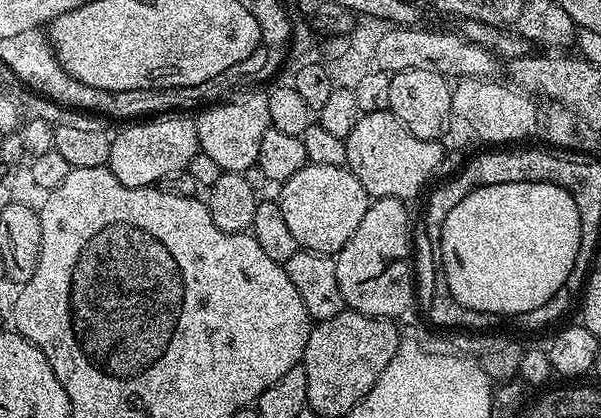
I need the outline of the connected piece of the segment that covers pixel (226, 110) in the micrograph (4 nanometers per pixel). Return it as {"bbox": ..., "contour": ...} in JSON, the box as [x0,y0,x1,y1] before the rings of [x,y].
{"bbox":[197,90,271,172],"contour":[[[247,90],[236,100],[224,99],[210,106],[204,107],[200,116],[197,116],[197,138],[199,139],[199,151],[209,154],[213,162],[224,172],[241,172],[247,167],[257,164],[259,151],[261,150],[261,138],[265,130],[271,127],[269,118],[269,98],[267,92],[255,92],[259,90]]]}

